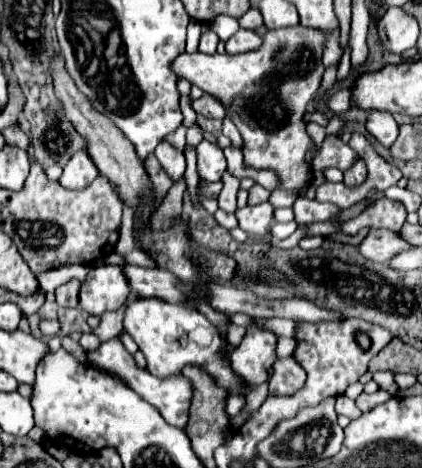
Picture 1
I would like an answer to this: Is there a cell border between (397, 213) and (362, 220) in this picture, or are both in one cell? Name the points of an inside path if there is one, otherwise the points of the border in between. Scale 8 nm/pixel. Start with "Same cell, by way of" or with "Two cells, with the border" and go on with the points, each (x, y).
Same cell, by way of (379, 214)

